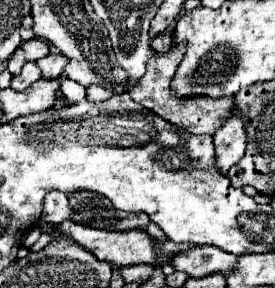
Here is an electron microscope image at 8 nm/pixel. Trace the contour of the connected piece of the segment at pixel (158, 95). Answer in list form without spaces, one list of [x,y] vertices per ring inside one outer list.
[[[182,46],[170,48],[170,52],[158,56],[154,54],[154,58],[150,58],[148,66],[146,66],[146,74],[140,78],[138,86],[134,86],[130,90],[130,98],[134,102],[140,102],[146,110],[158,114],[160,118],[164,118],[166,122],[174,124],[176,128],[190,132],[190,134],[214,134],[230,116],[230,106],[234,106],[234,98],[188,98],[186,102],[178,102],[178,98],[172,98],[170,94],[170,82],[174,78],[174,72],[182,60]]]

